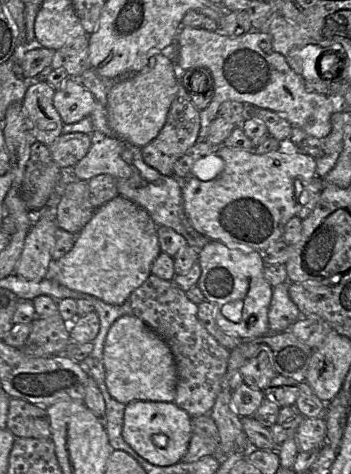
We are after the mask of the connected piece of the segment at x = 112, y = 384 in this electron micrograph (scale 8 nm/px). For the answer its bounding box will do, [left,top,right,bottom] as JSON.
[104,315,177,403]

